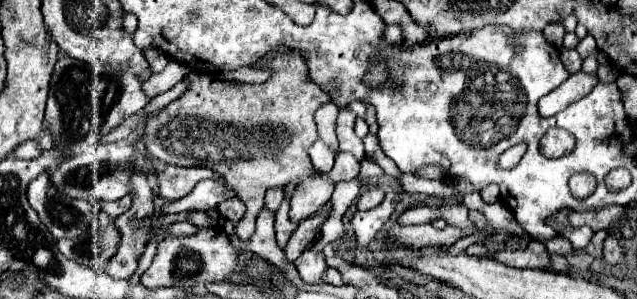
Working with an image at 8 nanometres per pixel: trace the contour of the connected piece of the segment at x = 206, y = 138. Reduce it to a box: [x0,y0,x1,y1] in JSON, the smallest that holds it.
[145,51,331,241]

